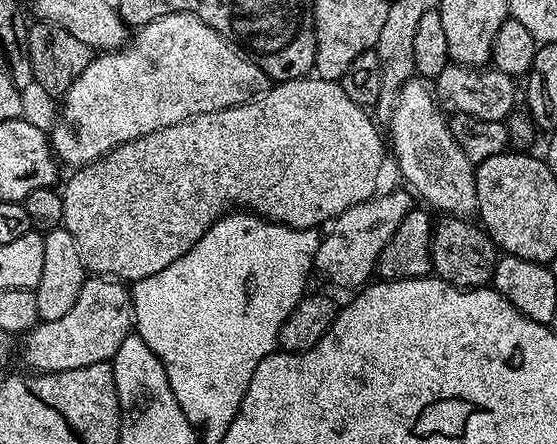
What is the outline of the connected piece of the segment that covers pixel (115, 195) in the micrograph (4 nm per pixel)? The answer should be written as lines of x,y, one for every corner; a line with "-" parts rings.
307,77
305,79
293,79
292,81
284,81
283,83
274,83
265,93
253,98
249,103
241,103
235,107
228,109
220,109
212,113
204,113
203,115
193,115
191,119
185,119
182,123
176,125
168,125
159,131
148,133
144,137
140,137
136,141
128,141
124,145
120,145
116,149
112,149
103,159
98,159
95,163
87,163
85,167
79,167
73,172
74,176
67,181
66,187
61,188
62,200
64,201
64,217
62,218
62,226
65,227
68,233
72,233
72,241
76,241
76,249
80,249
80,261
86,267
87,272
93,273
98,277
113,277
119,281
137,281
144,277
152,277
152,273
160,273
160,269
164,269
168,265
172,265
172,261
176,261
176,257
180,257
184,253
188,253
188,249
192,249
192,245
196,245
196,241
200,241
200,237
204,237
204,233
213,225
220,216
227,214
228,209
245,209
253,214
262,216
263,219
270,219
273,223
282,223
286,227
309,227
311,229
321,228
321,223
329,224
337,219
338,215
344,214
346,210
352,209
354,205
360,205
361,202
368,201
371,196
379,190
378,174
382,171
382,158
387,157
388,147
382,137
384,135
378,132
379,124
372,118
371,112
365,106
357,104
348,97
347,93
342,88
341,82
333,83
332,81
324,81
317,77

